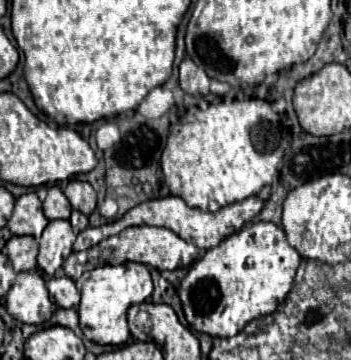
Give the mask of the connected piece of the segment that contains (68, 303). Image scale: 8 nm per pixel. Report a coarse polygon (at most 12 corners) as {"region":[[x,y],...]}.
{"region":[[67,276],[51,278],[47,290],[59,308],[75,308],[79,290]]}

